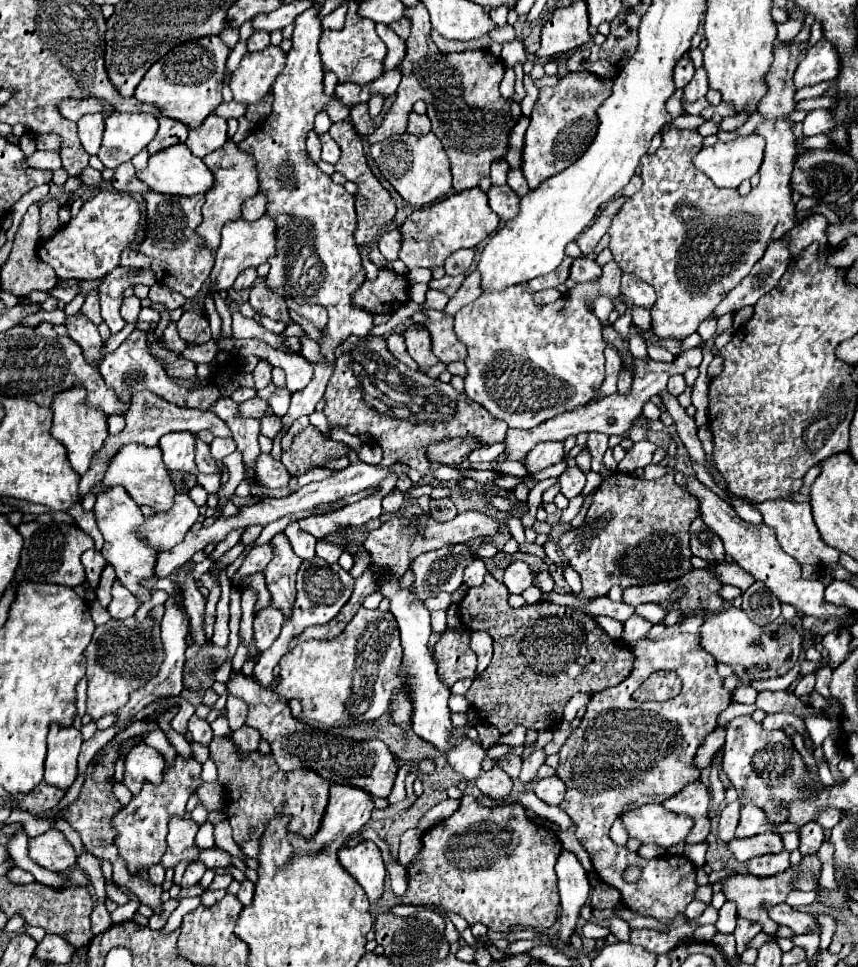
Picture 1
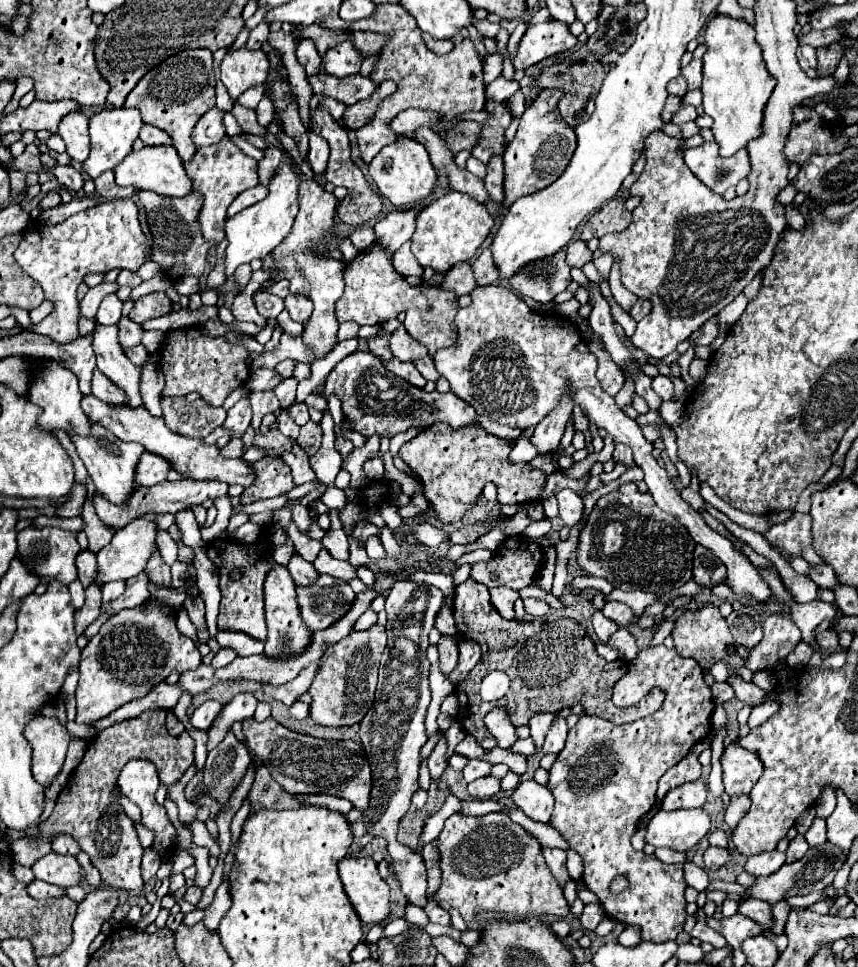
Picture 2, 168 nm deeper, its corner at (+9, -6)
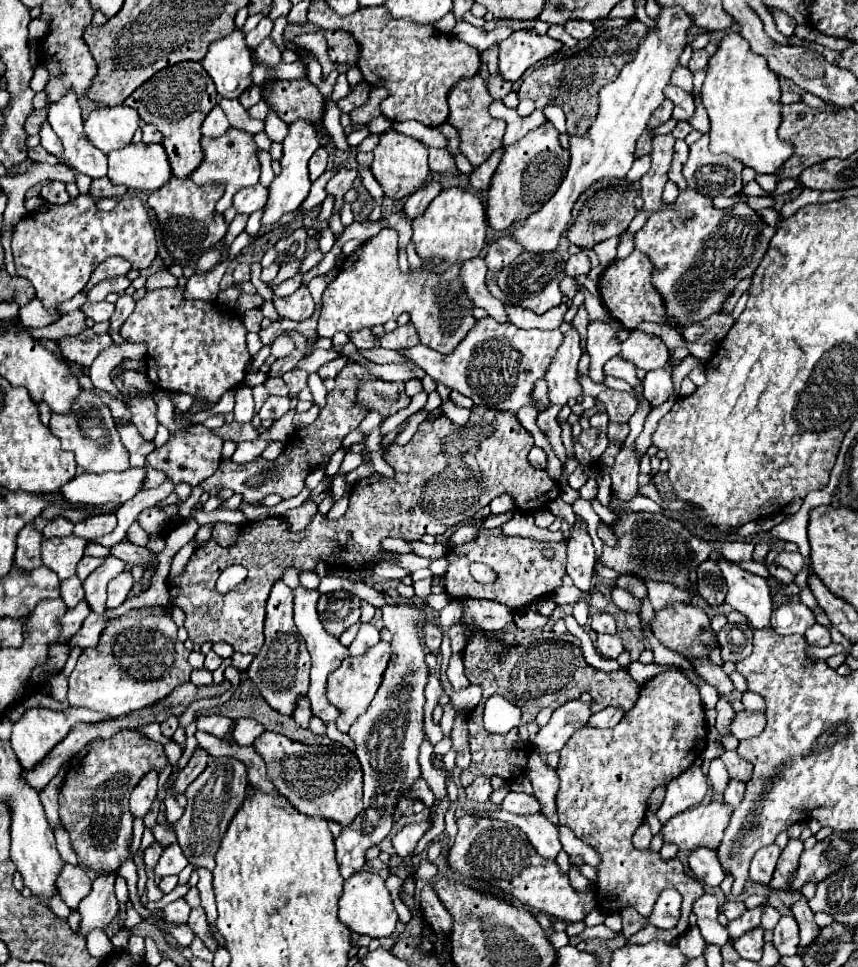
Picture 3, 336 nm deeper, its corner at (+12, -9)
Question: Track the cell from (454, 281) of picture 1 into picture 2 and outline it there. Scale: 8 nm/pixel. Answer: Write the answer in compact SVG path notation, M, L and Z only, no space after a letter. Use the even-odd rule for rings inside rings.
M457 262L445 274L445 280L443 280L443 288L457 292L457 296L473 292L475 286L477 286L477 282L475 282L475 276L473 276L473 270L471 270L469 262Z

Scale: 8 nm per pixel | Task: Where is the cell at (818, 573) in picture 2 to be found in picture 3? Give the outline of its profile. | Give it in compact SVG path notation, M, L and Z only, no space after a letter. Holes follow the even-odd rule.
M780 553L776 557L776 563L780 563L782 567L786 567L788 571L792 571L794 575L798 575L804 569L804 557L800 553Z

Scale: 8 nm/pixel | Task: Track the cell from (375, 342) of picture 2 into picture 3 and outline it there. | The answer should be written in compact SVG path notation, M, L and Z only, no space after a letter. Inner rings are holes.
M362 329L362 331L356 331L350 335L352 343L358 347L358 349L374 349L376 347L376 339L372 335L370 329Z

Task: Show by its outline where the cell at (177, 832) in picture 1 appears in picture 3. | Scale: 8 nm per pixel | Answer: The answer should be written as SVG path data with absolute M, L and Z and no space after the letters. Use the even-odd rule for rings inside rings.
M150 771L148 775L144 775L144 779L140 779L140 783L134 787L132 795L130 795L130 811L134 817L146 817L152 801L156 799L156 791L158 791L158 773Z

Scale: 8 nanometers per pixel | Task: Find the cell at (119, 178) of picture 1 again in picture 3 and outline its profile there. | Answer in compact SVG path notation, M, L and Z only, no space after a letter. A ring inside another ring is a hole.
M108 177L94 179L90 185L90 195L94 199L106 199L106 197L122 197L126 193L124 185L112 185Z

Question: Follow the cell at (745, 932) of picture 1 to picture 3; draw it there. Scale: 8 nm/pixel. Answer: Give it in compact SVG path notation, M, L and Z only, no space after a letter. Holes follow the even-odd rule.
M762 905L760 907L754 907L754 909L748 909L742 917L730 921L726 925L728 935L730 935L730 941L736 941L736 939L740 939L740 935L756 929L760 925L760 915L762 915Z

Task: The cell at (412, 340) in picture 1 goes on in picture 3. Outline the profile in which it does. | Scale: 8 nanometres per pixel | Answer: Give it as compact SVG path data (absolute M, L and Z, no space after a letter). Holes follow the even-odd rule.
M412 323L400 325L392 333L386 333L380 339L380 345L384 349L404 349L404 347L414 347L416 343L420 343L420 341L418 341L418 333L412 327Z

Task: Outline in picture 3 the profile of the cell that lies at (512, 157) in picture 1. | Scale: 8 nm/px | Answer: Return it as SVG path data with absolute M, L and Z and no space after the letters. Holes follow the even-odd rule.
M480 73L472 79L466 79L466 81L460 81L456 83L452 89L450 89L450 95L448 95L448 105L450 105L450 117L448 117L448 123L454 125L460 133L460 151L468 157L468 161L478 167L482 165L488 155L502 147L502 135L504 135L504 127L506 123L502 119L494 119L490 117L488 113L488 107L492 103L492 95L488 93L486 89L486 83L484 79L480 77Z

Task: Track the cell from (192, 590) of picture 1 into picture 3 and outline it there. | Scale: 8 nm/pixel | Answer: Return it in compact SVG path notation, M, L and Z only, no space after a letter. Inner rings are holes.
M120 541L120 543L112 545L110 555L126 561L128 565L140 565L140 567L152 569L152 571L158 569L158 553L154 553L146 547L138 547L130 541Z

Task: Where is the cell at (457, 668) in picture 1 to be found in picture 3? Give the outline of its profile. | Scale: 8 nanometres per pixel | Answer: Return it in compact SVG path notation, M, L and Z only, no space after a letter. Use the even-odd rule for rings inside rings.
M426 621L424 629L422 629L422 639L428 645L428 649L438 655L440 645L442 645L442 631L440 631L440 627L432 625L432 621Z

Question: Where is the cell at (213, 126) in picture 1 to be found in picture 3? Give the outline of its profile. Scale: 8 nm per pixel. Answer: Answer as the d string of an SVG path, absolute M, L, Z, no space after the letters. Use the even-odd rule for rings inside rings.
M216 105L216 107L208 113L208 117L204 119L200 131L202 131L204 137L208 137L208 139L216 139L216 137L224 135L228 129L230 129L228 119L226 119L226 115L222 113L222 109Z

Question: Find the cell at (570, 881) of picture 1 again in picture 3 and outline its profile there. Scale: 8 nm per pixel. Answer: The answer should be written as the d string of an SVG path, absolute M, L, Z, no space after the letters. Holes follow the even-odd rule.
M496 809L496 811L476 811L472 813L476 817L496 817L496 819L502 819L506 823L512 823L512 825L518 825L528 841L532 843L532 847L538 851L538 855L542 859L556 859L558 853L562 851L560 847L560 841L558 841L558 831L556 831L556 825L550 823L544 815L512 815L504 809Z

